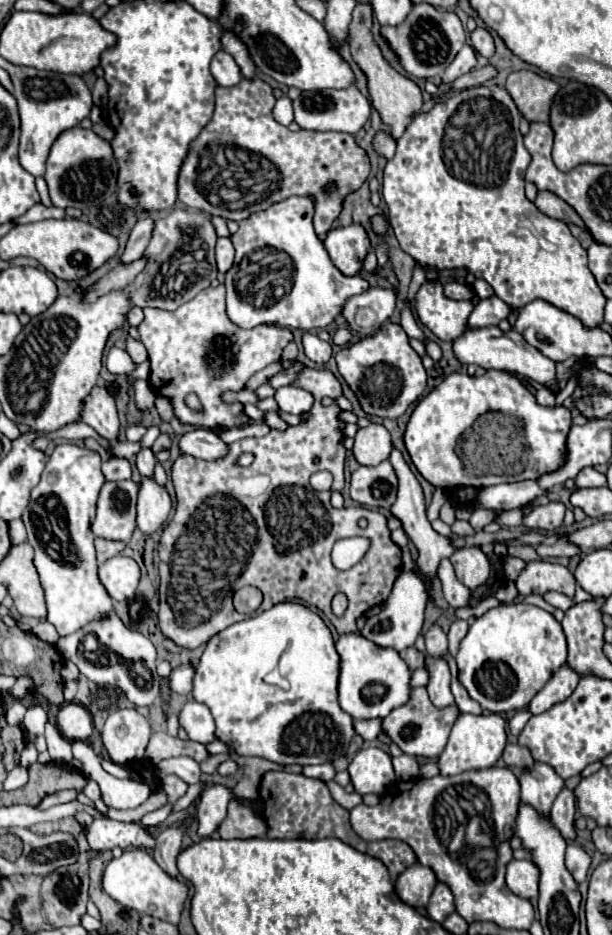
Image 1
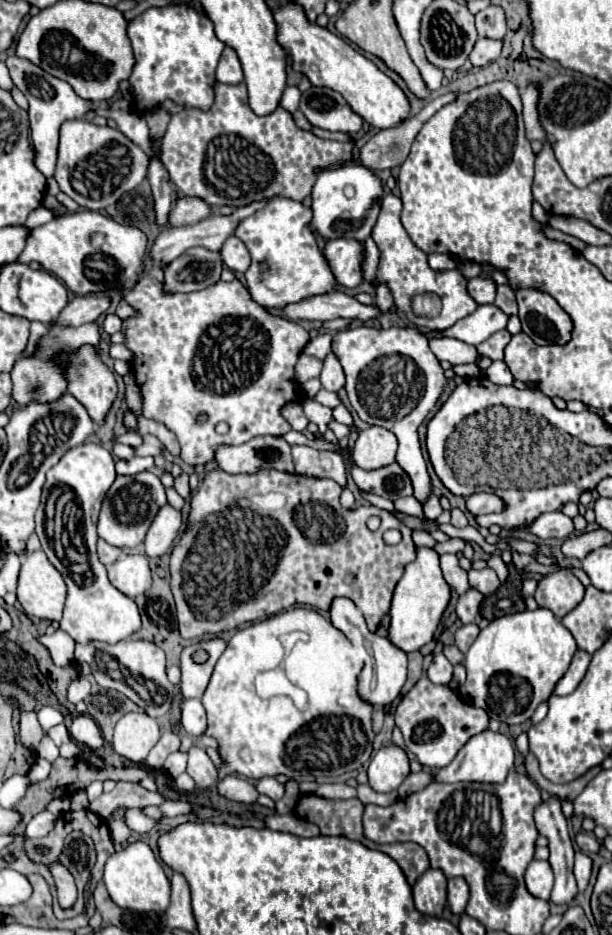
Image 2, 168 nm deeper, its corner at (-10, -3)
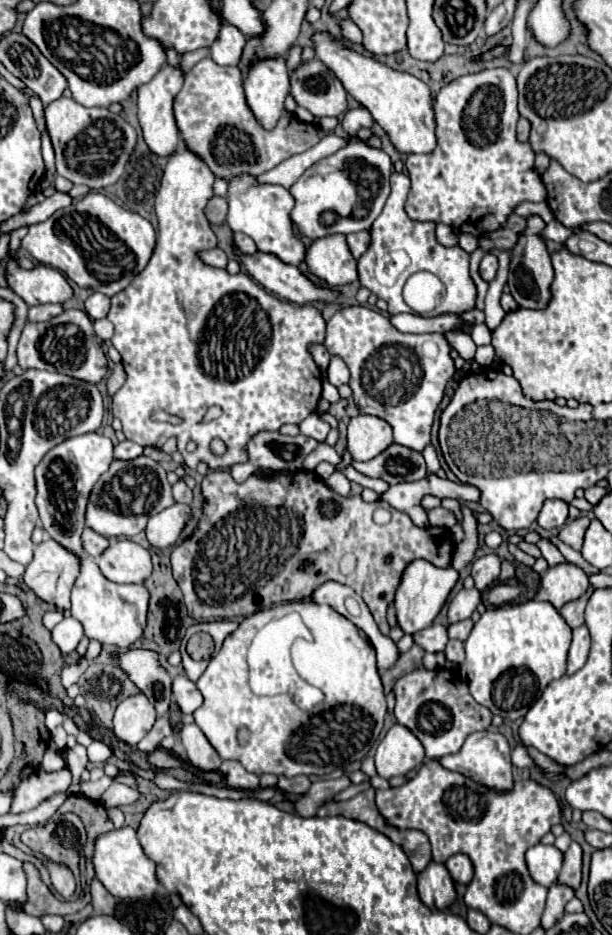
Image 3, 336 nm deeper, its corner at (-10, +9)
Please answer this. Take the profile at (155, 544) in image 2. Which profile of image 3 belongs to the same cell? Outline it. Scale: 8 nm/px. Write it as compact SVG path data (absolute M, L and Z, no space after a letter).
M173 504L165 508L163 512L149 518L149 524L145 528L147 540L153 548L169 548L173 546L185 524L191 520L191 508L187 504Z

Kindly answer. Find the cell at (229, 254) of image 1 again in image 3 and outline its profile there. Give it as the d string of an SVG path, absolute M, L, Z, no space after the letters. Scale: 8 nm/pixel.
M235 232L235 234L233 234L233 240L235 240L235 244L237 244L245 254L253 254L253 252L257 250L255 244L253 244L253 240L251 240L249 236L245 236L245 234Z

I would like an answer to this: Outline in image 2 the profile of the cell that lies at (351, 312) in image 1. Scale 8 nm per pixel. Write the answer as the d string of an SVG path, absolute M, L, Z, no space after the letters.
M331 292L323 296L313 296L299 304L289 304L285 308L285 316L289 320L299 318L299 320L319 320L319 322L349 318L365 324L367 320L383 316L383 312L379 310L377 304L361 304L349 294Z

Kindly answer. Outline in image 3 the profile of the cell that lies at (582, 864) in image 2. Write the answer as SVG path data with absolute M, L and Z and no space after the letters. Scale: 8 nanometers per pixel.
M571 842L569 850L565 852L563 870L561 870L557 882L565 884L573 890L579 888L579 884L581 884L581 846L577 842Z

